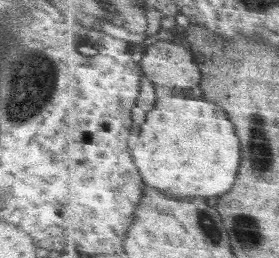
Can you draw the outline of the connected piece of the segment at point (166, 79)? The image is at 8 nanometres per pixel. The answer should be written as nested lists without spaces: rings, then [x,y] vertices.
[[[177,40],[159,41],[148,48],[142,67],[152,82],[166,89],[167,95],[188,93],[203,81],[192,48],[183,47]]]

